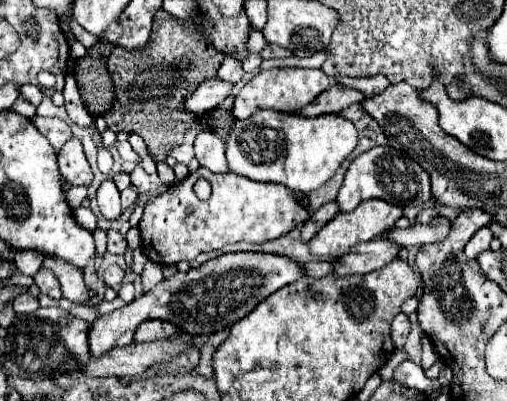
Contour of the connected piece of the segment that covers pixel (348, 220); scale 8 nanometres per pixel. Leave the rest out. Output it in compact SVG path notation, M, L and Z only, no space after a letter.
M367 199L363 203L359 203L359 207L351 213L339 213L335 219L331 219L331 223L327 223L311 241L309 241L309 249L315 257L329 257L329 259L337 259L339 255L343 255L343 251L347 251L347 247L355 245L355 243L363 243L363 241L371 241L379 235L383 235L383 231L391 229L395 225L395 221L403 215L403 209L399 209L397 205L391 205L383 199Z

